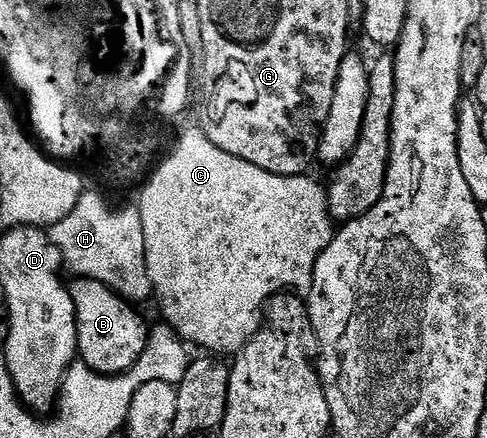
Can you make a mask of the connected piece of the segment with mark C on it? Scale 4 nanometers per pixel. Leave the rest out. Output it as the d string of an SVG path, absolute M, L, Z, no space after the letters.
M194 130L187 131L180 137L179 144L171 151L171 156L150 172L149 178L141 187L143 192L139 195L137 206L141 217L141 229L145 233L147 272L151 278L154 298L156 300L159 298L159 307L163 310L162 322L168 323L184 343L192 348L204 347L207 350L204 352L207 353L219 353L215 351L237 353L262 327L263 308L274 295L286 292L288 289L295 293L306 293L311 290L317 257L321 257L323 250L331 244L333 220L331 212L327 209L327 192L324 184L310 179L310 174L278 175L269 173L265 169L257 169L257 165L249 165L249 161L241 161L241 157L233 157L233 153L225 153L225 149L217 149L217 145L209 141L203 130Z

